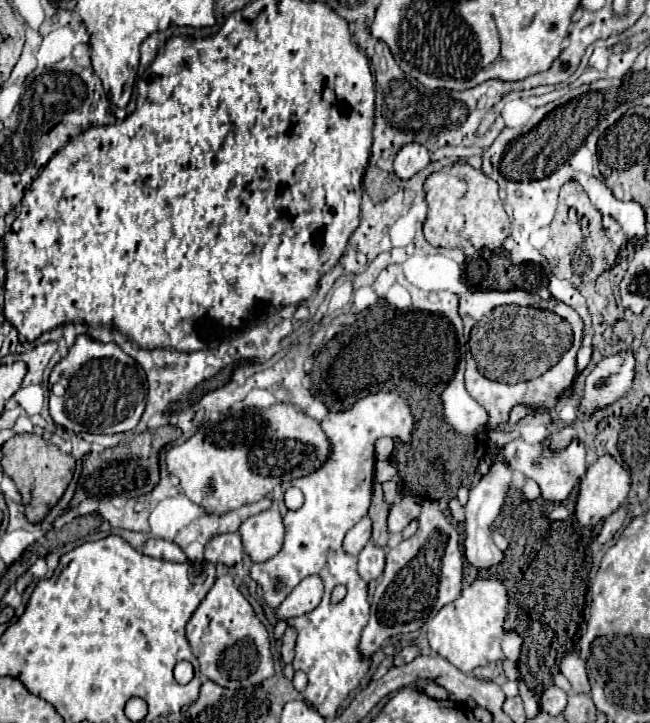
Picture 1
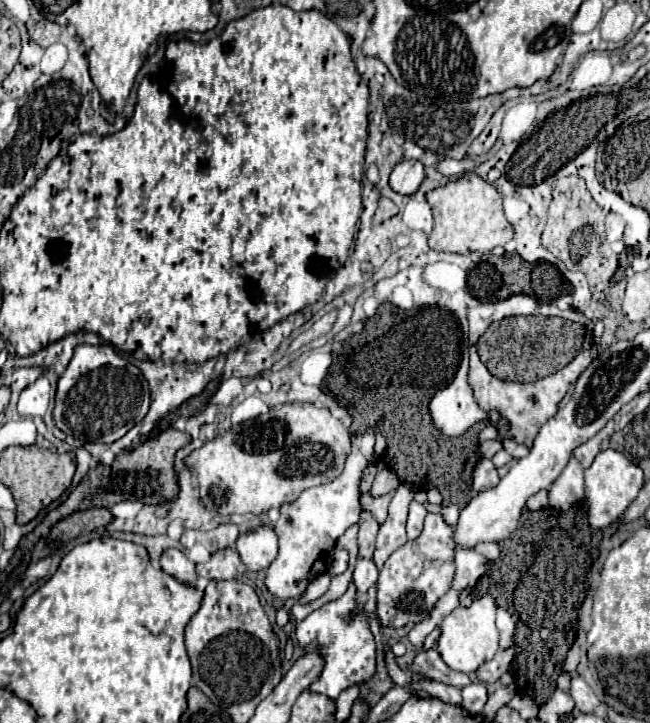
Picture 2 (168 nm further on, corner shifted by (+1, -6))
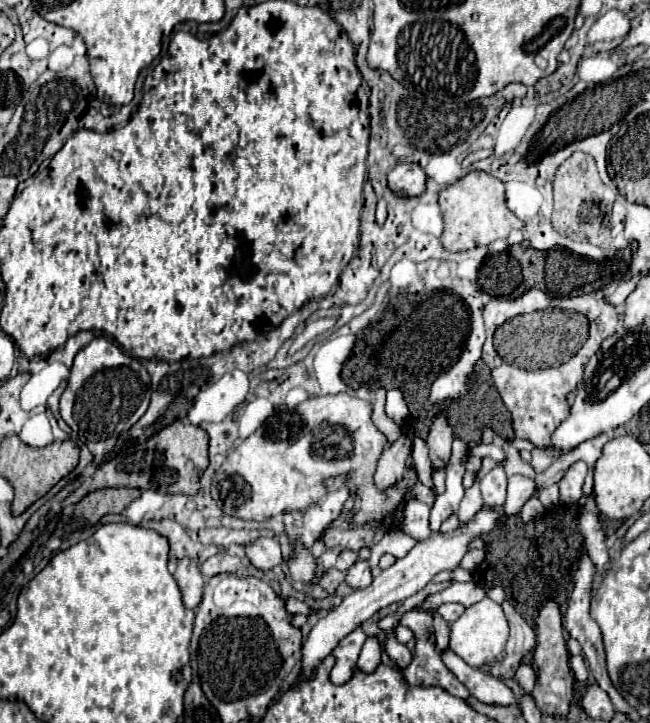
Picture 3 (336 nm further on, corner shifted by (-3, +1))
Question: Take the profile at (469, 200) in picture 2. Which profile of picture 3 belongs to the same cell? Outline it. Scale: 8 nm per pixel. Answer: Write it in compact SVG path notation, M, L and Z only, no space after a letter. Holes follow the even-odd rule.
M471 171L463 179L445 187L439 193L439 207L445 219L441 243L447 251L467 251L477 245L489 245L497 239L507 239L513 229L523 229L523 221L505 205L503 183L485 171Z

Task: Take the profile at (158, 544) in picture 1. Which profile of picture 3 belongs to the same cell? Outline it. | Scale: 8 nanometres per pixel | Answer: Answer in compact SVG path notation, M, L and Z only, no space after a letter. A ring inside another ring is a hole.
M183 557L177 561L173 575L181 587L185 607L197 609L199 599L203 595L203 581L201 581L201 571L199 571L197 563L191 557Z

